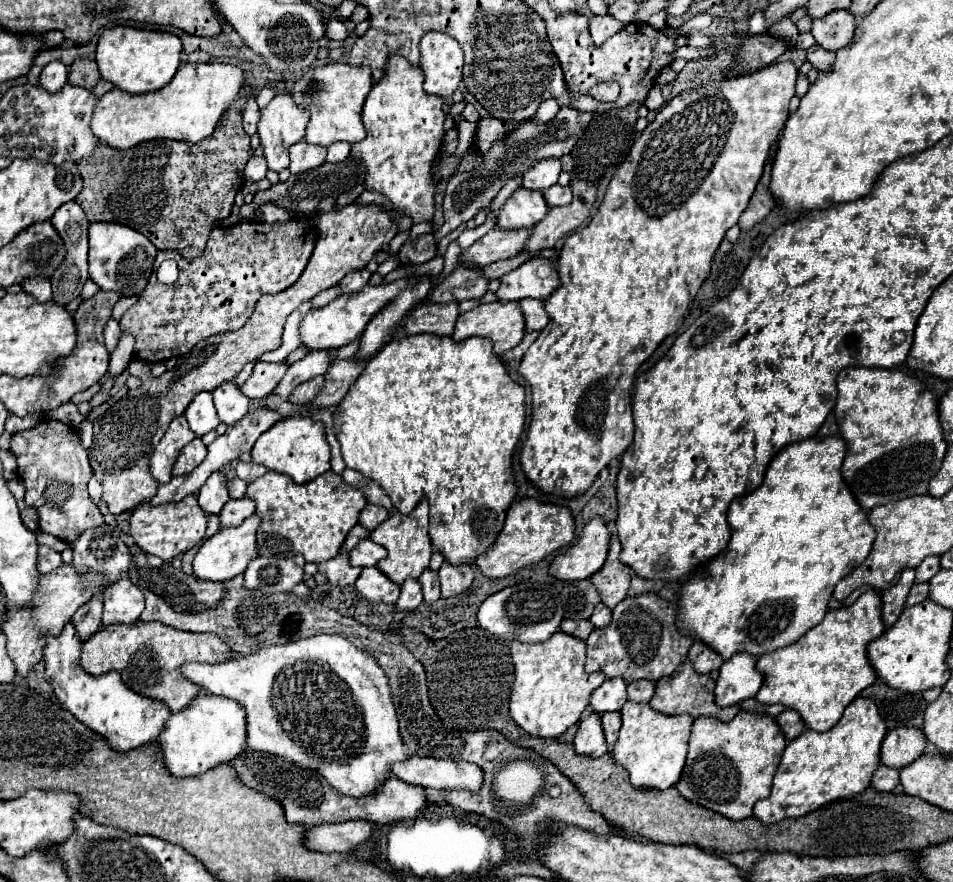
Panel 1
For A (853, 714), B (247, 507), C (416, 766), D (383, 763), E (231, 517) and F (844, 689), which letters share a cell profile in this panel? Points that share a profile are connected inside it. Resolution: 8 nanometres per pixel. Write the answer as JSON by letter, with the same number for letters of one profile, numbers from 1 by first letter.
{"A":1,"B":2,"C":3,"D":4,"E":2,"F":5}

